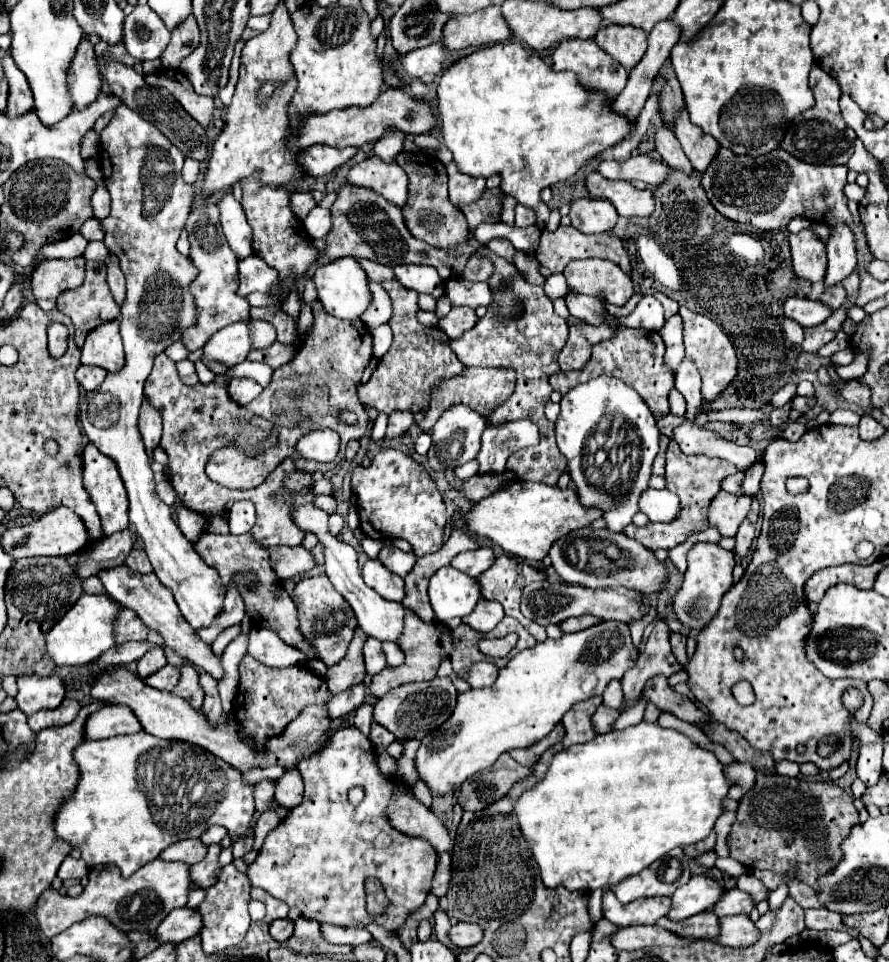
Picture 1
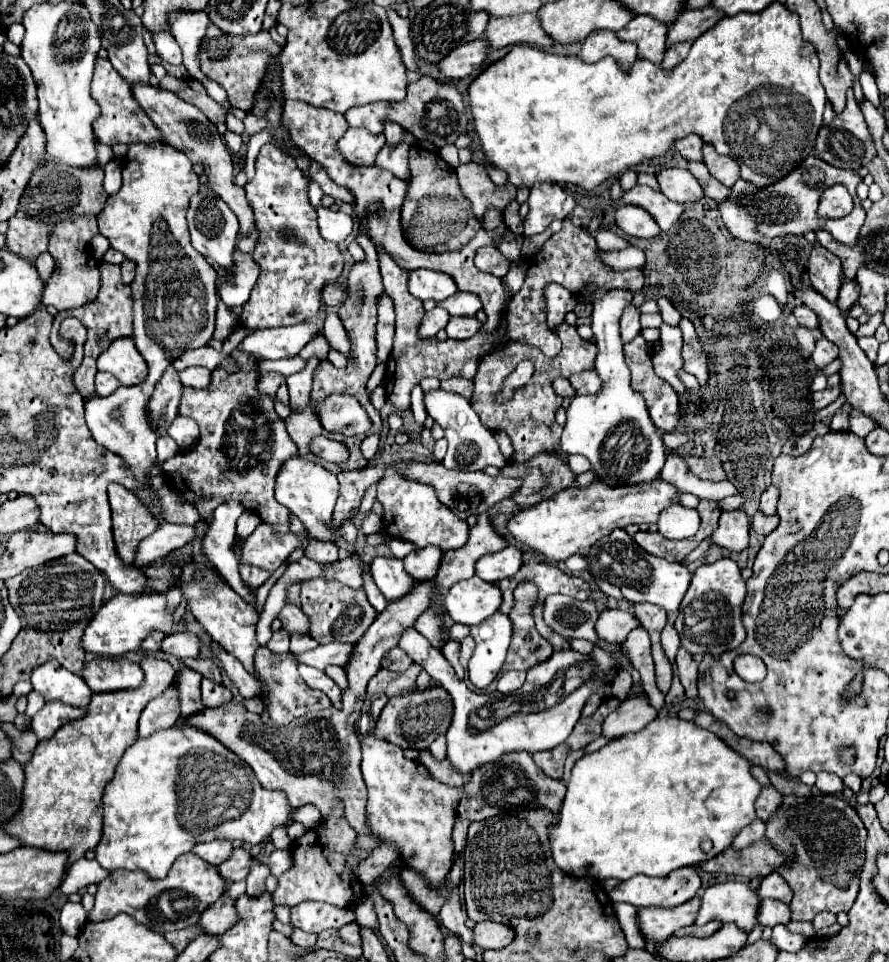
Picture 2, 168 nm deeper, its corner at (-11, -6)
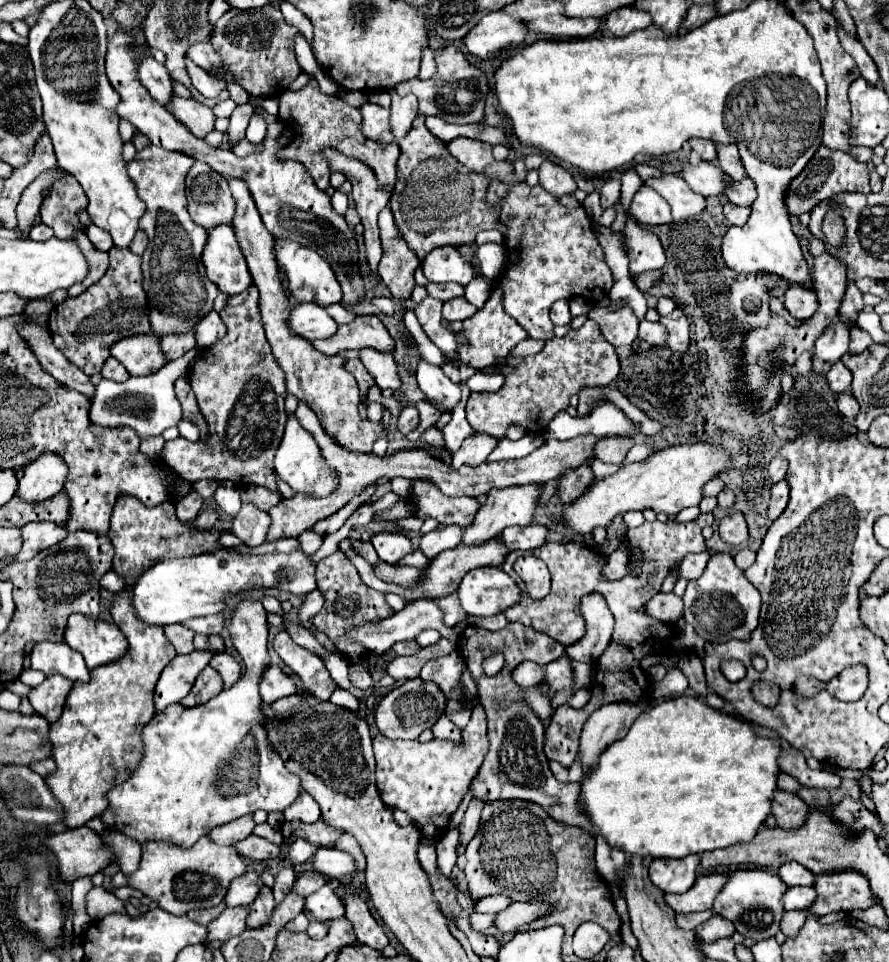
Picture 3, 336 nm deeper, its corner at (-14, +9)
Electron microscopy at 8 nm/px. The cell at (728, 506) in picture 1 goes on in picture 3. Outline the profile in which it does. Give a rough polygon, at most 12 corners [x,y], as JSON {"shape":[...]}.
{"shape":[[733,512],[719,522],[719,536],[727,544],[747,540],[743,512]]}

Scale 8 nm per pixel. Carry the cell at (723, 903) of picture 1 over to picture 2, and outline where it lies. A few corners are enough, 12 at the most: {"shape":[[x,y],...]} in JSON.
{"shape":[[762,899],[758,921],[788,923],[792,911],[778,899]]}

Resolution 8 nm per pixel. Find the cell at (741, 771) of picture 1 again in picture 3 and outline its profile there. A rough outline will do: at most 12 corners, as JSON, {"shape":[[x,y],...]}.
{"shape":[[775,790],[771,812],[781,828],[805,822],[809,806],[793,792]]}

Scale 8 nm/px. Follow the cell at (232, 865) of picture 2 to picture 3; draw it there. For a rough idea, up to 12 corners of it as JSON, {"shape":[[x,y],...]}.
{"shape":[[255,834],[237,842],[239,856],[267,860],[279,856],[279,846]]}

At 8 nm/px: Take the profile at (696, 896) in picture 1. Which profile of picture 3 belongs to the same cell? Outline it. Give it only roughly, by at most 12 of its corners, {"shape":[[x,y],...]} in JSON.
{"shape":[[735,870],[713,912],[745,938],[779,932],[787,886],[775,872]]}

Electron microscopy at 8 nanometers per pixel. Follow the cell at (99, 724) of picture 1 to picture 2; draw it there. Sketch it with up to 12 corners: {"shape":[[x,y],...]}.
{"shape":[[176,683],[142,711],[140,737],[180,719]]}

